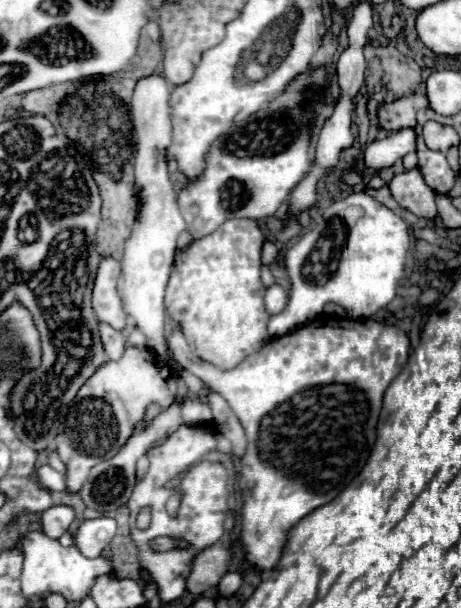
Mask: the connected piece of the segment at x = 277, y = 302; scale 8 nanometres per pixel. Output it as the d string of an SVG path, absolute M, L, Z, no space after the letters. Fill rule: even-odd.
M272 285L272 287L266 289L264 305L266 305L268 315L280 313L280 311L286 307L286 301L288 301L288 295L286 295L286 291L284 291L280 285Z

